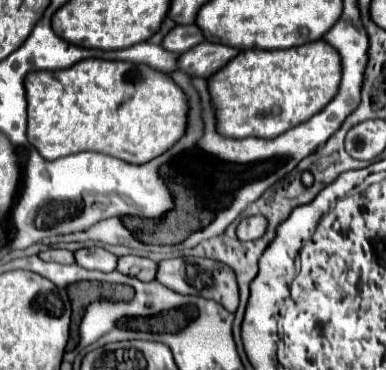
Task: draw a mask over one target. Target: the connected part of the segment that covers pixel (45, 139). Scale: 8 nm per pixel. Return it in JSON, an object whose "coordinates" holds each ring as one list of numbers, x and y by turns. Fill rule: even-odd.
{"coordinates":[[84,59,62,71,32,71,26,77,28,97,28,141,48,161,80,151,96,151,142,165,164,155,184,135,188,127,188,97,174,79,144,63]]}

